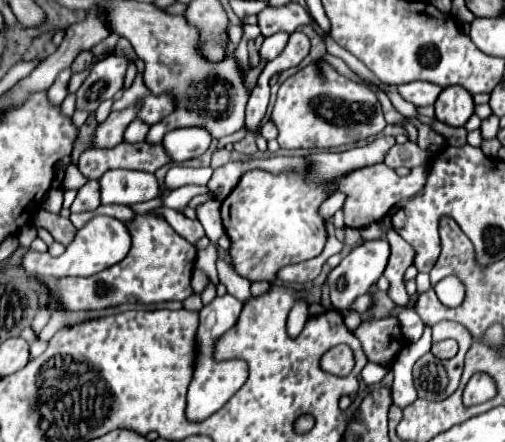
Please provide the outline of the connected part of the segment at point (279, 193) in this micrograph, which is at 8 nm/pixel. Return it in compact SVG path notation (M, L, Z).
M378 137L370 145L354 147L354 149L348 149L344 153L314 153L314 155L308 155L308 157L304 157L306 167L304 167L302 175L300 175L300 171L282 171L278 175L272 175L264 169L248 171L240 179L236 189L230 193L230 197L226 197L222 201L222 221L224 221L226 235L232 241L230 255L232 255L234 269L242 277L246 277L248 281L274 281L276 271L280 267L290 265L290 263L300 263L300 261L306 261L306 259L312 259L312 257L320 255L324 245L326 245L326 237L328 237L326 223L322 221L322 217L318 213L320 205L334 193L332 187L338 183L338 179L346 177L350 171L382 163L384 153L394 143L396 143L394 137Z

